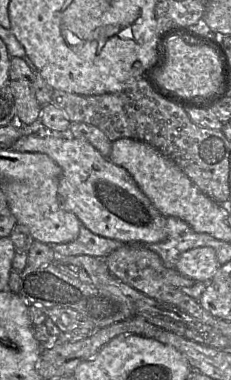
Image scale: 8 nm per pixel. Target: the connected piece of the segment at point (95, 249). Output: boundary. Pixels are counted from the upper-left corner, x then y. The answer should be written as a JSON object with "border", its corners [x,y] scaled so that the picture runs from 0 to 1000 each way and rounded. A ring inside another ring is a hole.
{"border":[[[355,592],[342,618],[325,632],[216,647],[242,674],[377,671],[455,679],[532,645],[541,642],[519,634],[416,618]]]}

